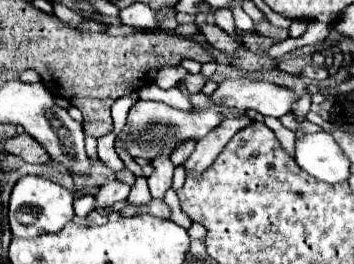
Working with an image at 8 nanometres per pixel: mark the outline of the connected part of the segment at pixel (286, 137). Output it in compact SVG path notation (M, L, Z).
M265 117L265 123L273 129L273 133L277 135L277 139L279 139L279 143L283 145L283 149L293 157L293 145L295 145L295 133L291 131L291 129L287 129L287 127L283 127L281 125L281 121L279 119L275 119L275 117Z

